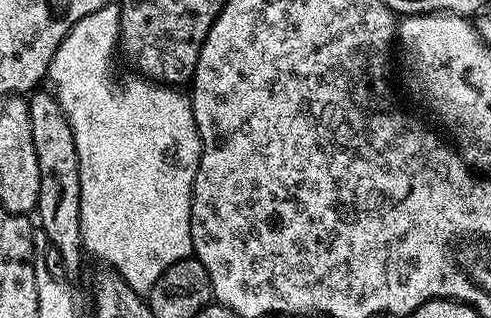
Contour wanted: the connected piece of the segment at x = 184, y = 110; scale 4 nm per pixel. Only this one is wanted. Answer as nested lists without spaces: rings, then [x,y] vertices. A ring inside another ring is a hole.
[[[112,22],[104,30],[92,30],[92,34],[88,34],[88,26],[80,26],[80,34],[60,54],[60,70],[54,75],[54,97],[68,117],[78,148],[83,249],[109,262],[109,267],[130,289],[144,296],[156,289],[175,262],[192,254],[192,185],[200,171],[202,147],[192,99],[187,93],[143,77],[128,78],[125,82],[116,79],[112,49],[116,42],[118,46],[121,34],[122,30],[112,30]]]

